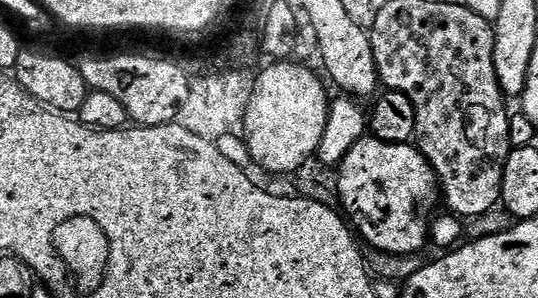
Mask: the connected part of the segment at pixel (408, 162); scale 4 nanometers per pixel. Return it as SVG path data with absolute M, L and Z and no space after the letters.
M372 136L360 138L347 152L336 174L340 205L368 245L393 254L424 251L437 202L439 206L439 179L416 145L391 144Z

